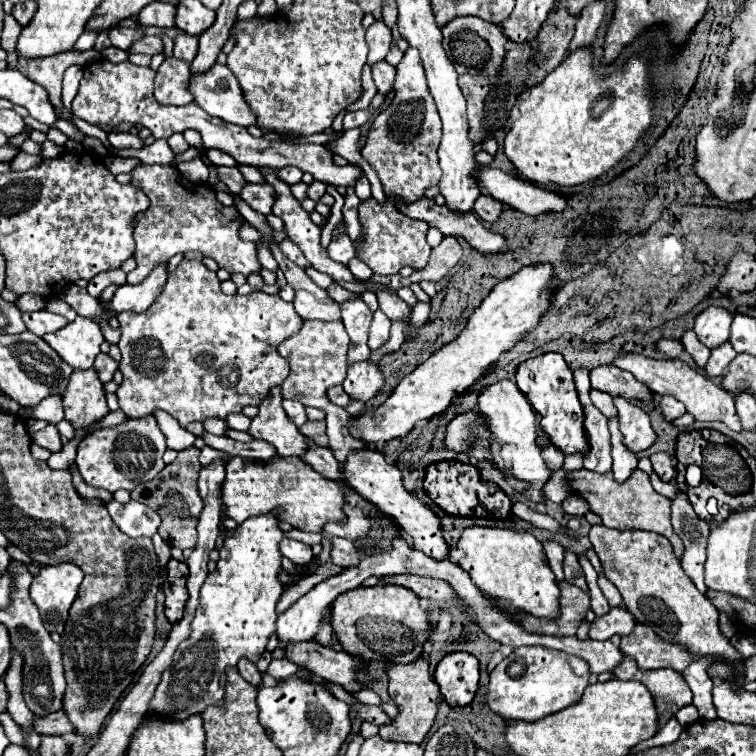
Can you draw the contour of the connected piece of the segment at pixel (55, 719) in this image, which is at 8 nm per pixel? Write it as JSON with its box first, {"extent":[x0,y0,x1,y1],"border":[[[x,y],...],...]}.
{"extent":[34,710,74,736],"border":[[[62,710],[52,712],[50,716],[44,718],[34,718],[34,732],[38,734],[54,734],[54,736],[64,736],[64,734],[72,734],[74,728],[68,722],[68,718],[64,716]]]}

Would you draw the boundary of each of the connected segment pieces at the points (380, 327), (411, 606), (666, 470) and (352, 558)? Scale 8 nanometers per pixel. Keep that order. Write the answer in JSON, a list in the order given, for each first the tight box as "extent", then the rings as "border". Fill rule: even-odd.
[{"extent":[368,310,392,350],"border":[[[382,310],[374,312],[374,320],[370,326],[370,338],[368,338],[368,346],[372,350],[382,348],[390,340],[390,324],[392,324],[390,318]]]},{"extent":[330,586,428,662],"border":[[[358,586],[344,592],[334,600],[330,608],[330,624],[342,648],[348,654],[358,654],[366,662],[384,660],[384,662],[410,662],[416,660],[422,652],[422,644],[428,634],[428,618],[420,608],[414,592],[402,586]],[[362,618],[386,618],[386,620],[362,620]]]},{"extent":[650,452,674,482],"border":[[[654,452],[650,456],[652,460],[652,468],[654,472],[664,480],[664,482],[670,482],[674,480],[674,466],[672,466],[672,456],[666,454],[666,452]]]},{"extent":[330,538,360,568],"border":[[[330,538],[330,544],[332,544],[332,548],[330,548],[330,560],[336,566],[350,568],[350,566],[356,566],[360,562],[360,556],[358,556],[352,540],[346,540],[346,538]]]}]

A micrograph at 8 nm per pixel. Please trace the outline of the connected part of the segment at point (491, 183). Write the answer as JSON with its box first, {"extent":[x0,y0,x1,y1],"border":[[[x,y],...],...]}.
{"extent":[476,168,566,214],"border":[[[478,168],[476,178],[480,182],[480,192],[490,194],[496,200],[504,202],[510,208],[516,208],[524,214],[544,214],[544,212],[560,212],[566,208],[564,196],[556,192],[548,192],[530,182],[518,180],[514,176],[504,174],[494,168]]]}

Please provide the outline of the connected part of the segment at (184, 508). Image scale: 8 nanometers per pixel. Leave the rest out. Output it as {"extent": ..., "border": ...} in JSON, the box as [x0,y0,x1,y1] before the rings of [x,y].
{"extent":[132,446,202,548],"border":[[[196,446],[180,450],[176,460],[168,466],[162,468],[162,472],[146,482],[146,484],[138,484],[138,488],[134,488],[132,492],[132,500],[138,500],[146,506],[150,506],[152,510],[156,510],[162,518],[162,524],[158,528],[158,534],[162,536],[162,540],[170,546],[176,548],[194,548],[196,544],[196,524],[198,524],[198,516],[202,512],[202,498],[198,492],[198,472],[200,472],[200,462],[198,462],[200,450]]]}

